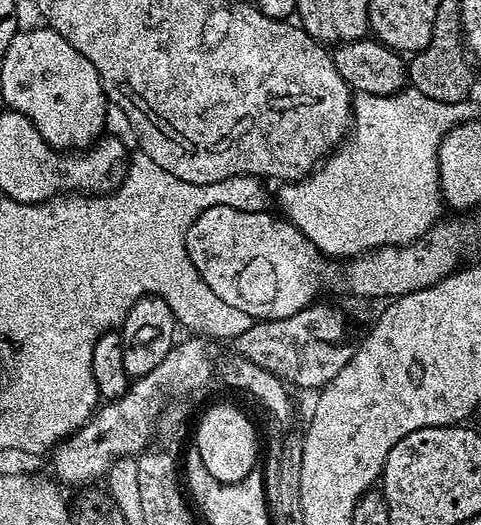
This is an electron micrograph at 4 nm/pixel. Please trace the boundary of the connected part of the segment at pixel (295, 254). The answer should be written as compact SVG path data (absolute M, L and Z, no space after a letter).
M234 206L207 208L207 212L200 214L191 224L185 237L185 243L189 253L189 263L197 269L197 275L207 284L207 288L211 288L211 292L215 292L215 296L219 296L219 300L223 300L223 304L227 304L231 308L239 308L239 312L247 312L247 316L251 316L255 320L283 320L287 316L295 316L295 312L314 305L316 298L313 297L321 290L321 274L327 273L328 264L330 265L321 253L313 247L311 240L307 240L307 236L303 236L303 232L299 232L299 228L295 228L295 224L291 224L288 218L284 216L276 218L273 212L239 212L239 208Z

